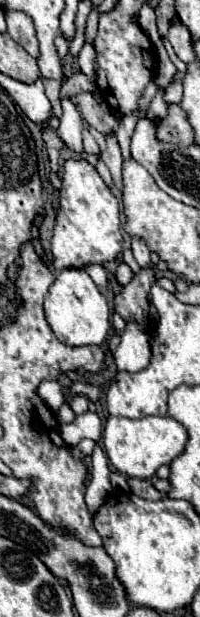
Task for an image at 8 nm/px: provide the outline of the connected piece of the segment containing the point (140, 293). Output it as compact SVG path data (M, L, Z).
M150 263L146 267L142 267L132 281L124 287L124 291L120 295L116 295L114 305L116 305L116 313L120 313L124 317L124 321L136 321L136 323L148 323L148 293L150 293L150 285L156 281L156 265Z

